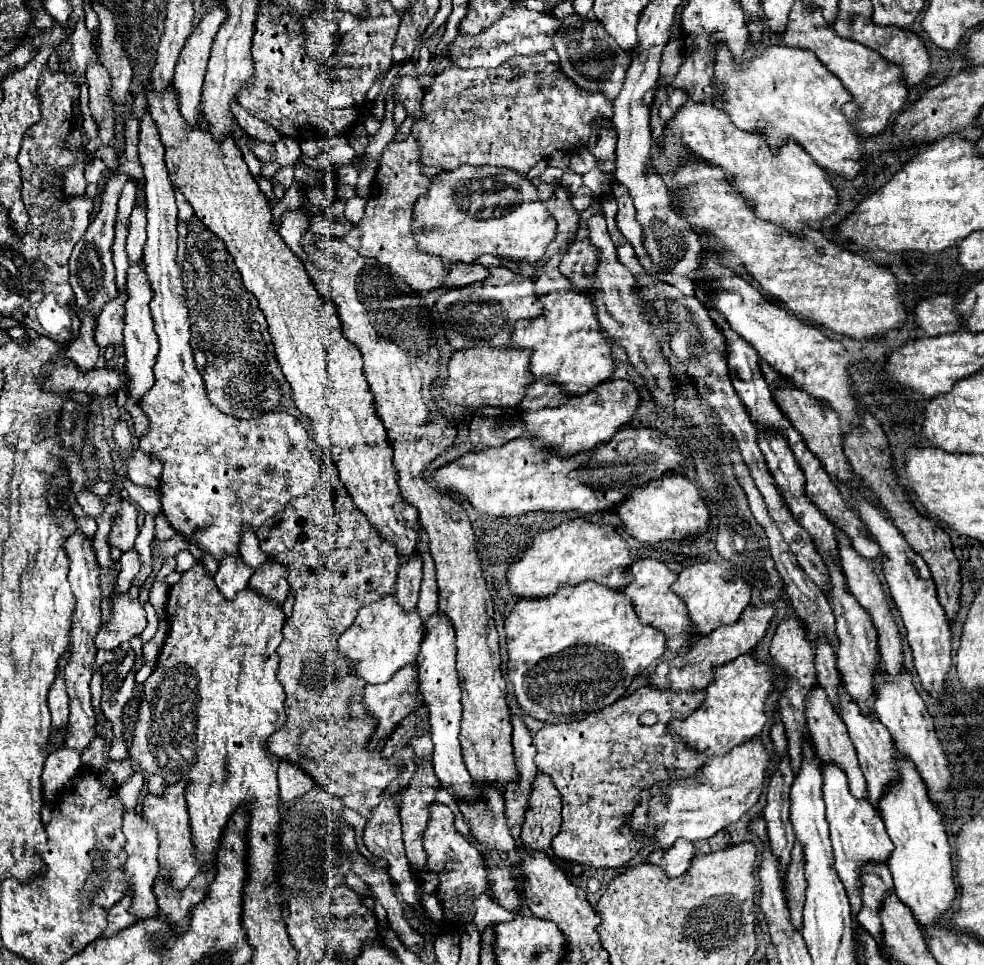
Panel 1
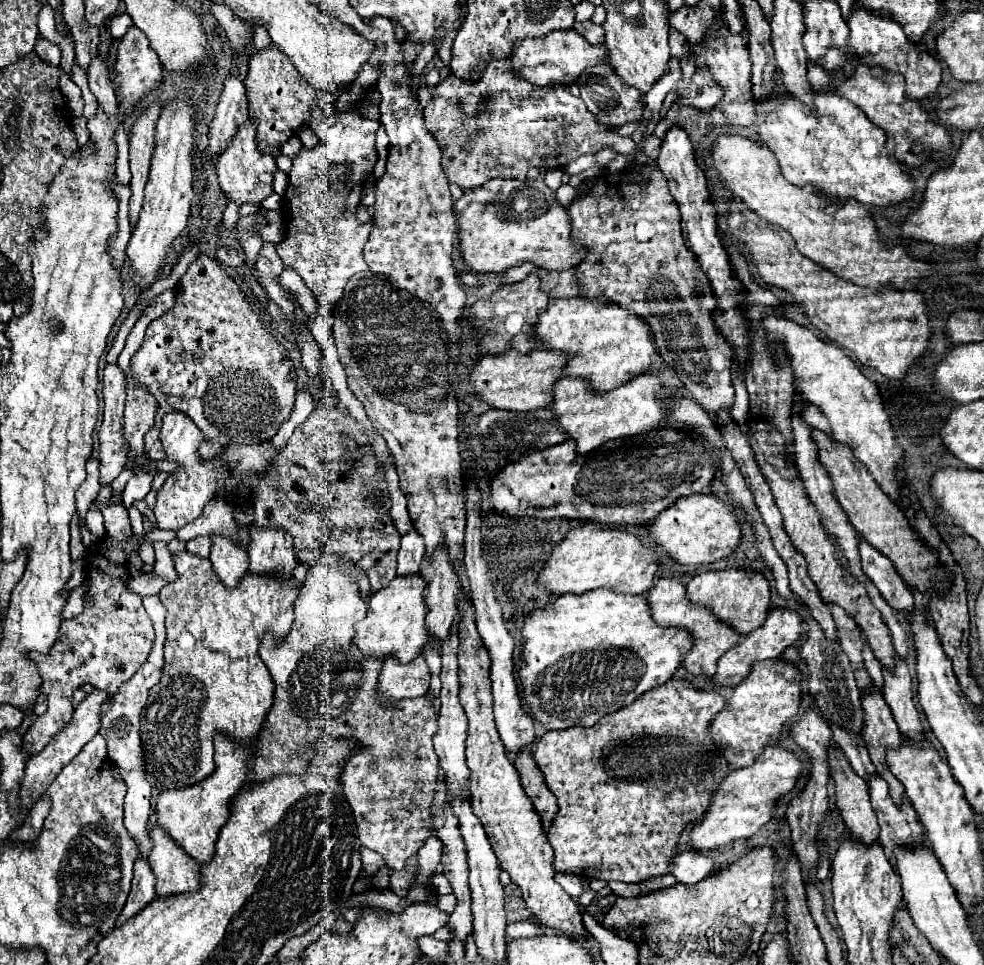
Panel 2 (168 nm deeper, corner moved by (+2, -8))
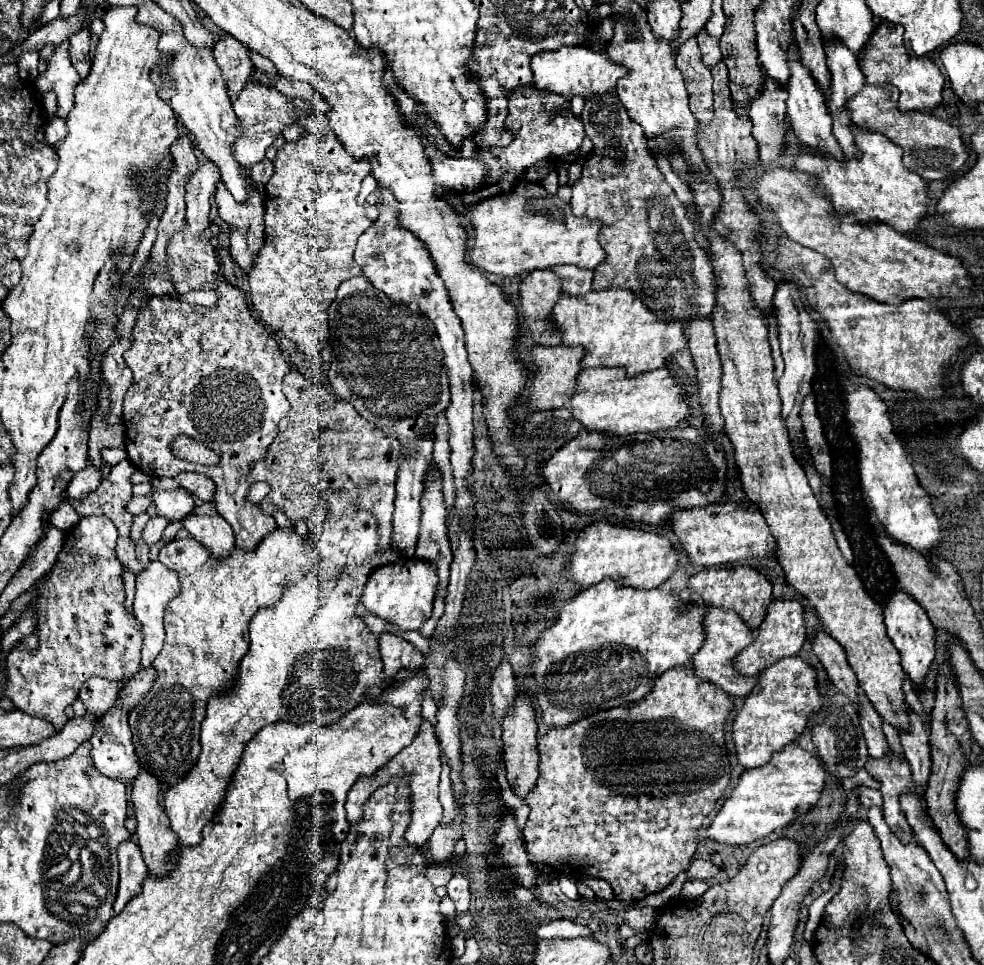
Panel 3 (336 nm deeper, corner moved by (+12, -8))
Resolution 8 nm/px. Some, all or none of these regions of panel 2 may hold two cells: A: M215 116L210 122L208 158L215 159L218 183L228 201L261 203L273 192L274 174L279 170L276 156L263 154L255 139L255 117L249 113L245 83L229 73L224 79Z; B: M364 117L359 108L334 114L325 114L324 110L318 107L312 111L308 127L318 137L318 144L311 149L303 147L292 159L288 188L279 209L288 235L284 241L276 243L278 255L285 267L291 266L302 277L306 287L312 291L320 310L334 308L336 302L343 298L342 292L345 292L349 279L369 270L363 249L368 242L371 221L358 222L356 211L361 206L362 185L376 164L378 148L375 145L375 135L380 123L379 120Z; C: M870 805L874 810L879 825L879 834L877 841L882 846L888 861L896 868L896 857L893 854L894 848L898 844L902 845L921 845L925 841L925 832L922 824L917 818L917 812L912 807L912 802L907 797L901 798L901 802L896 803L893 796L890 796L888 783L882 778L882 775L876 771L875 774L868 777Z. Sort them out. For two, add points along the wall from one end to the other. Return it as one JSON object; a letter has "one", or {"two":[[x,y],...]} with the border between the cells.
{"A":{"two":[[248,112],[246,119],[235,130],[225,146],[214,158]]},"B":"one","C":"one"}

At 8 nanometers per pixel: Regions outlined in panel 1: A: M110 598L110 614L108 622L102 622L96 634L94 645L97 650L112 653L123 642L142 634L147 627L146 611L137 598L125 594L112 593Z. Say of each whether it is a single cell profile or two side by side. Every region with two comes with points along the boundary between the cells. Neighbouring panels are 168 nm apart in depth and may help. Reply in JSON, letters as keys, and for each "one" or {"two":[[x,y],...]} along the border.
{"A":"one"}

